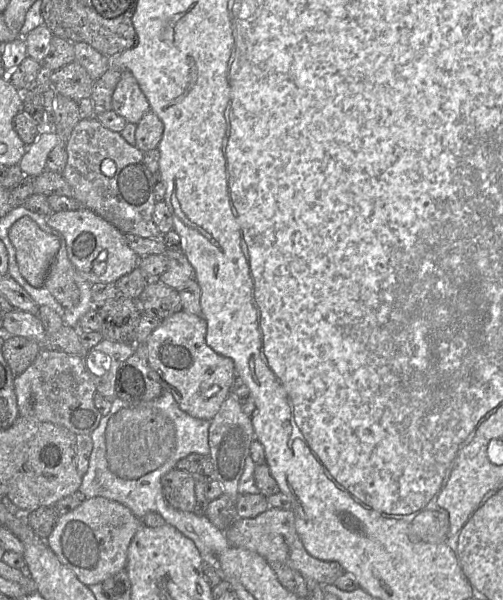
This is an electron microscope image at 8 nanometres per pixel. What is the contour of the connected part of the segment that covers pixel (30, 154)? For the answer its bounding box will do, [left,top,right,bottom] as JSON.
[18,129,58,176]

